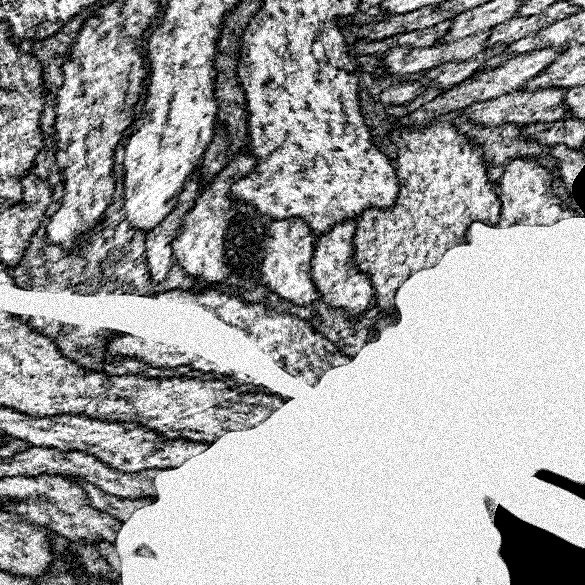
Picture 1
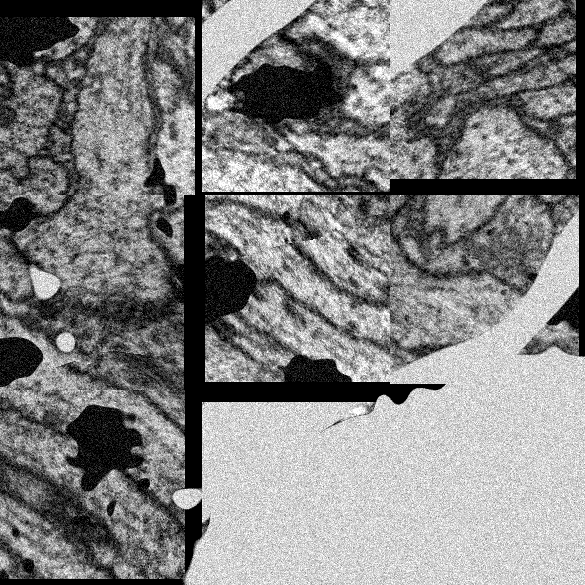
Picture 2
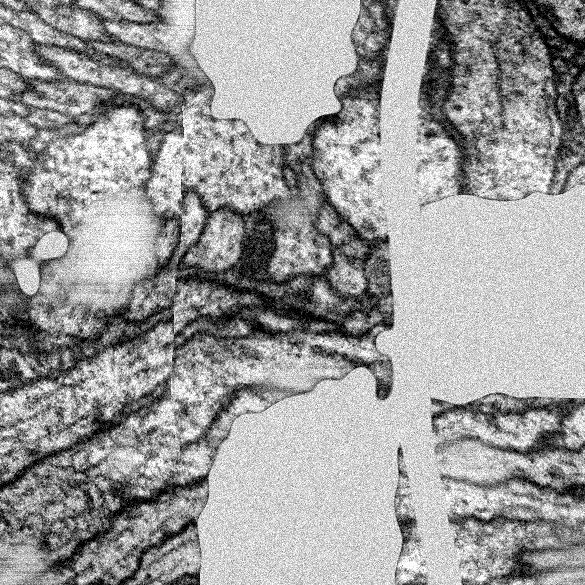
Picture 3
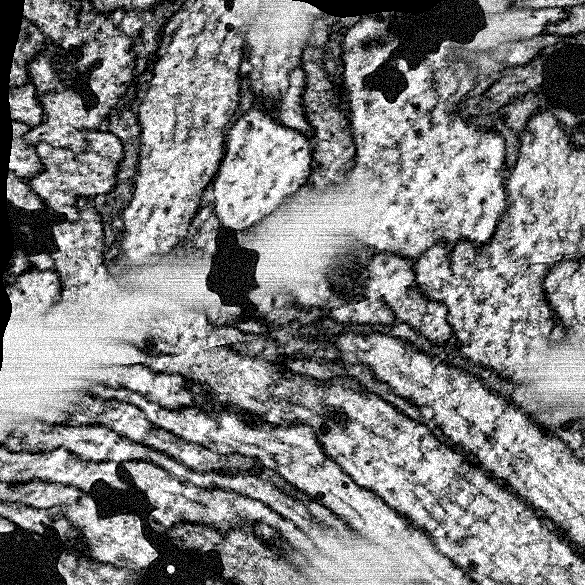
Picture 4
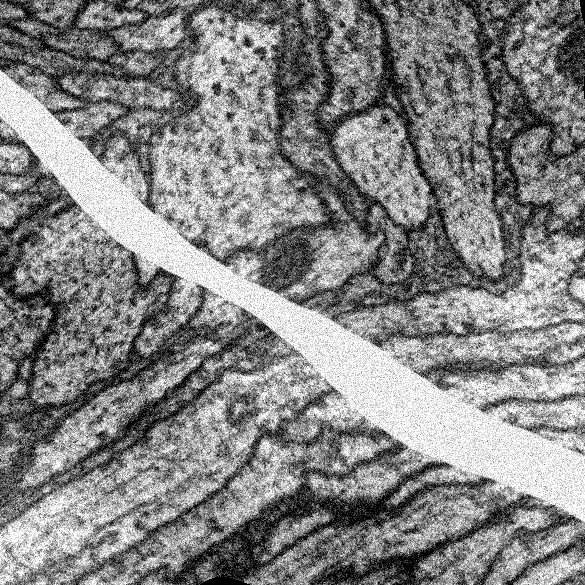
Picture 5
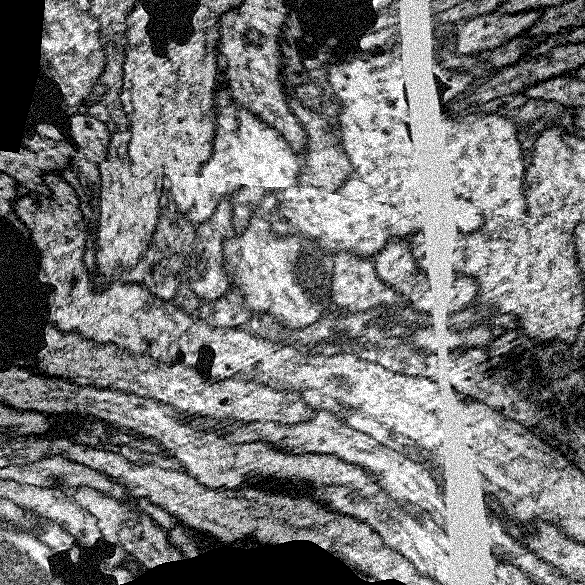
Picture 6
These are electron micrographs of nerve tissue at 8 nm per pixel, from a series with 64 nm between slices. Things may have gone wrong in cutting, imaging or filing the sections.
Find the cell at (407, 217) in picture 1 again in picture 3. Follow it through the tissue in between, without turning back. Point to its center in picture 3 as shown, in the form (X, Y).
(96, 180)

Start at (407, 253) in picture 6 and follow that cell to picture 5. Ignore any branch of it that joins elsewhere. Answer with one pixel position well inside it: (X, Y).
(186, 298)

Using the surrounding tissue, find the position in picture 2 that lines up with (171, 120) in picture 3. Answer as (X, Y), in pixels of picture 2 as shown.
(437, 126)

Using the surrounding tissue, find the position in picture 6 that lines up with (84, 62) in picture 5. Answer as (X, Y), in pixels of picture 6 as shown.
(580, 32)

